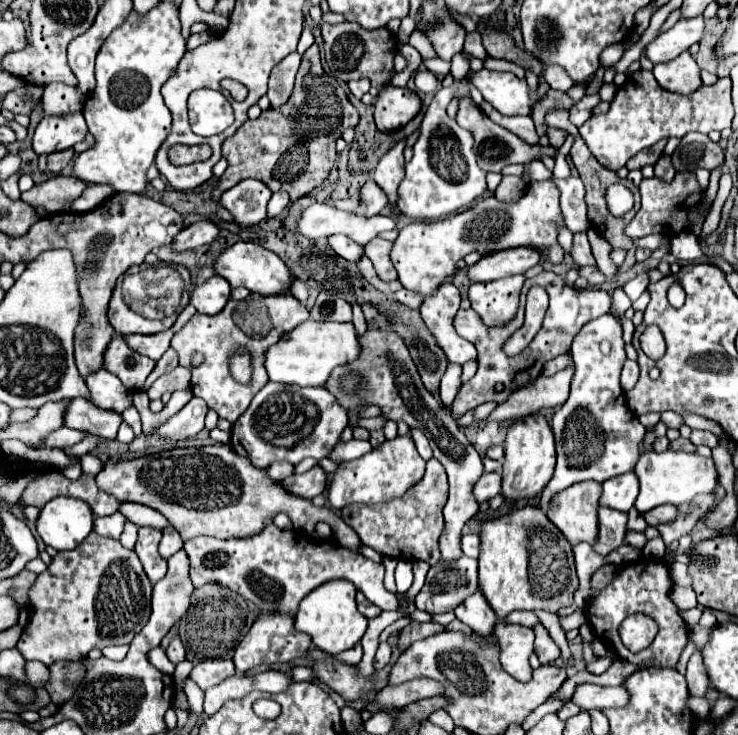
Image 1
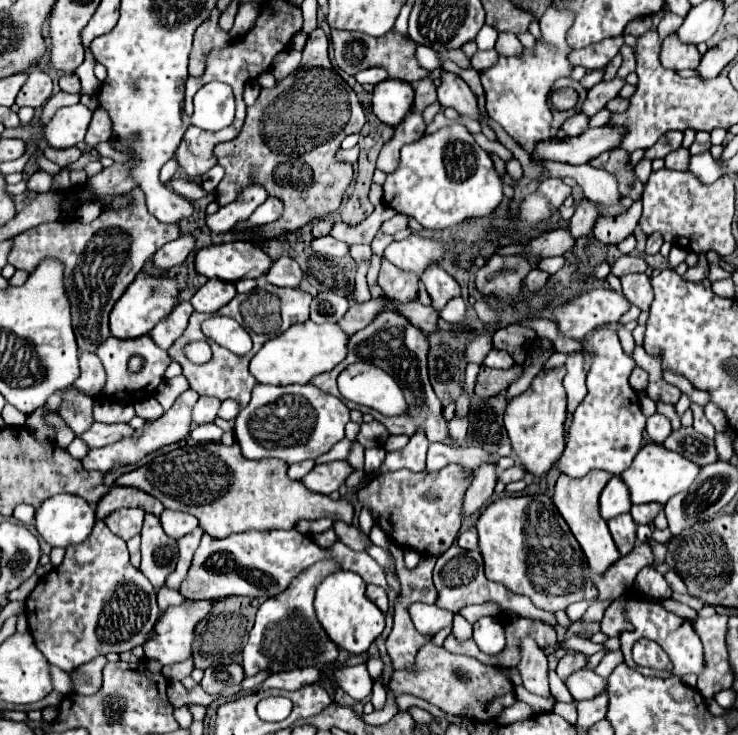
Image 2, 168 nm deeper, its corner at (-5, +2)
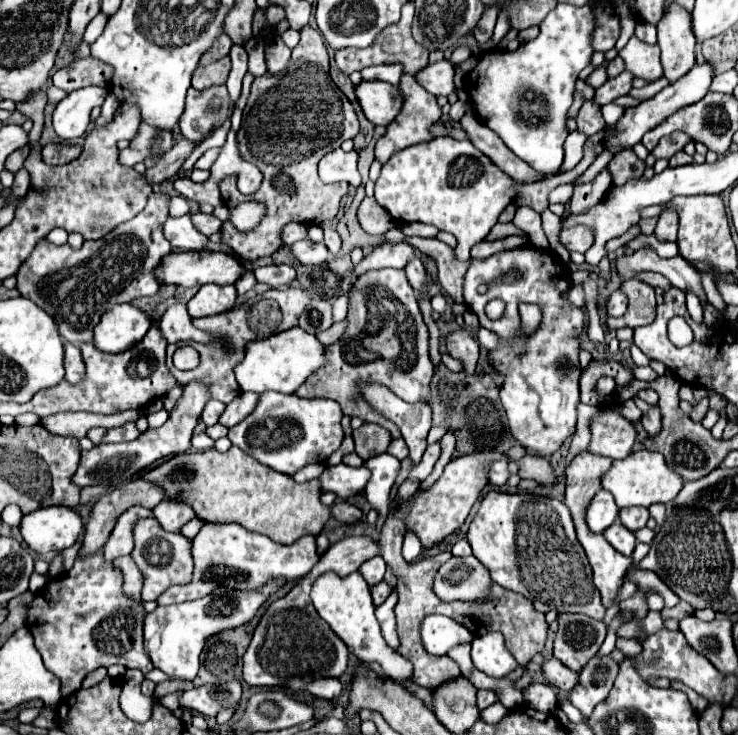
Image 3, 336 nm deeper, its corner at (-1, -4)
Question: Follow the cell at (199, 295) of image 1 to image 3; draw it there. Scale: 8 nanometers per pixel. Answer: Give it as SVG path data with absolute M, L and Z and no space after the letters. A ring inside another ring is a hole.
M204 284L196 296L188 302L188 312L192 318L200 316L214 316L228 312L234 308L236 302L236 288L232 284L228 286L216 286L216 284Z

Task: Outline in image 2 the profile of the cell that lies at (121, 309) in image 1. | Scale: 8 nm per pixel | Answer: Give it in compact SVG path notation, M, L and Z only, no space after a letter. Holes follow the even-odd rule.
M138 274L136 280L126 288L122 298L114 304L110 312L110 332L116 338L140 338L148 334L160 320L164 320L174 306L166 306L166 292L174 294L176 282L172 278L160 278L158 280L146 280L146 274Z

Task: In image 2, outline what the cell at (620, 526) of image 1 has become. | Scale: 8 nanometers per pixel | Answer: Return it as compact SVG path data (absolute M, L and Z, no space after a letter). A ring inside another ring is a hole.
M622 514L622 516L610 518L608 520L608 528L612 532L612 538L616 542L618 552L622 556L628 554L636 544L636 522L632 520L632 516L630 514Z

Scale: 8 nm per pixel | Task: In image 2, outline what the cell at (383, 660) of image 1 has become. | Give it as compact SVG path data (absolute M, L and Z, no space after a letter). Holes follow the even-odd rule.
M382 676L374 680L374 688L372 688L372 704L374 708L382 708L386 702L386 690L384 690L384 682L382 682Z

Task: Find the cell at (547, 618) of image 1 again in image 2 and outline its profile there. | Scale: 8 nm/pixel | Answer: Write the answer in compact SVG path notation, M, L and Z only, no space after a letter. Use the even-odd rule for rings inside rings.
M452 544L438 560L434 566L434 586L438 590L438 600L436 606L448 612L460 612L462 608L470 606L470 604L482 604L488 600L498 602L504 610L512 610L518 612L522 618L532 618L532 620L540 620L544 624L550 624L552 628L558 628L556 616L552 612L542 612L540 608L534 608L534 604L526 598L526 596L516 596L512 592L508 592L502 584L490 582L484 576L484 562L482 562L482 554L478 550L462 550L456 544Z

